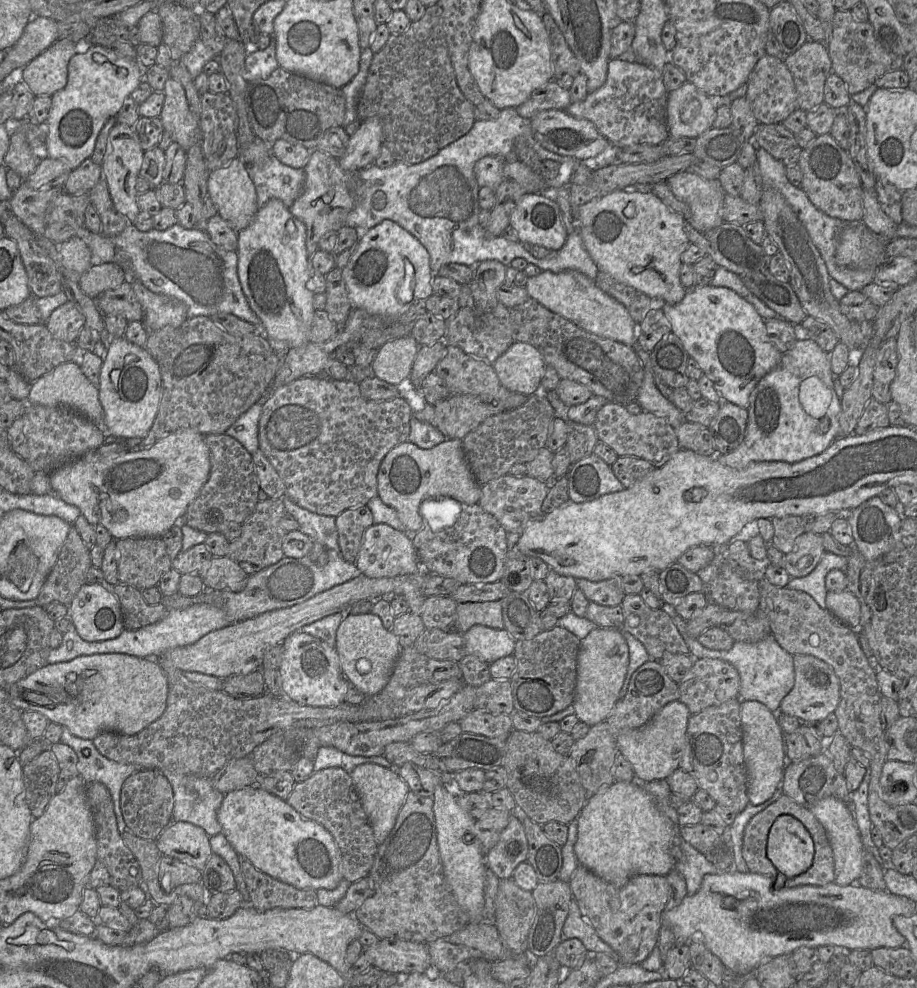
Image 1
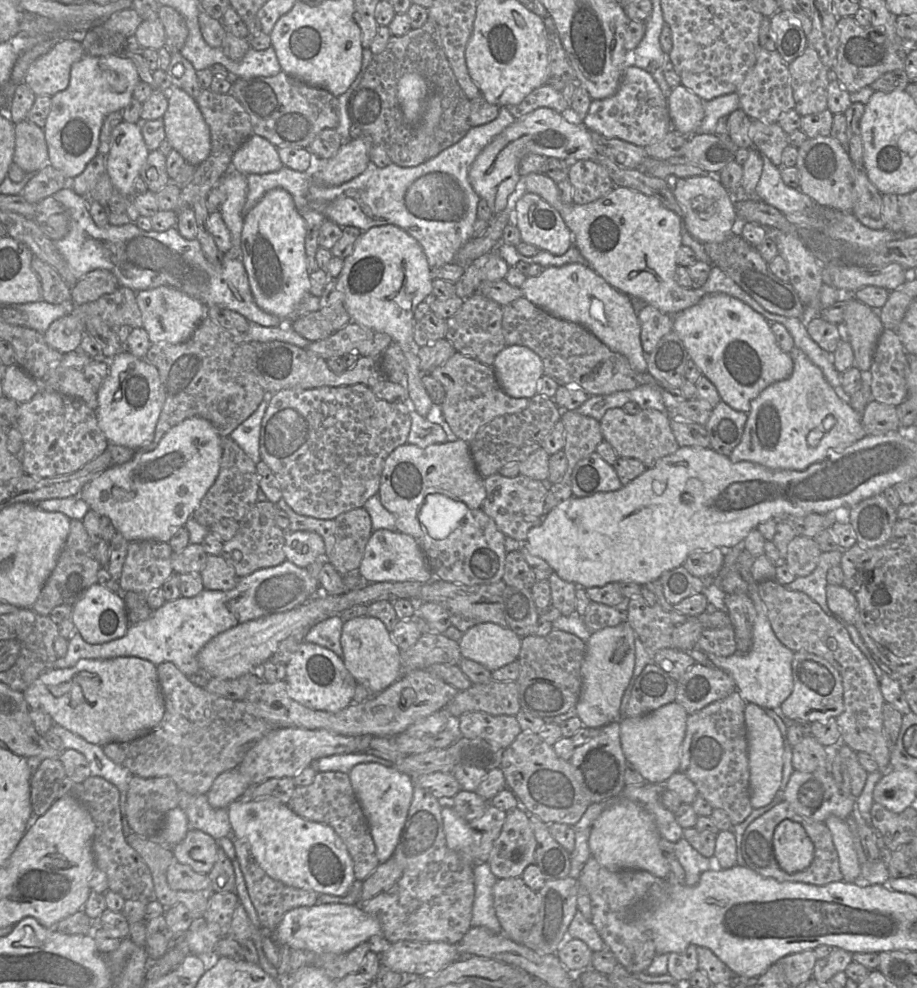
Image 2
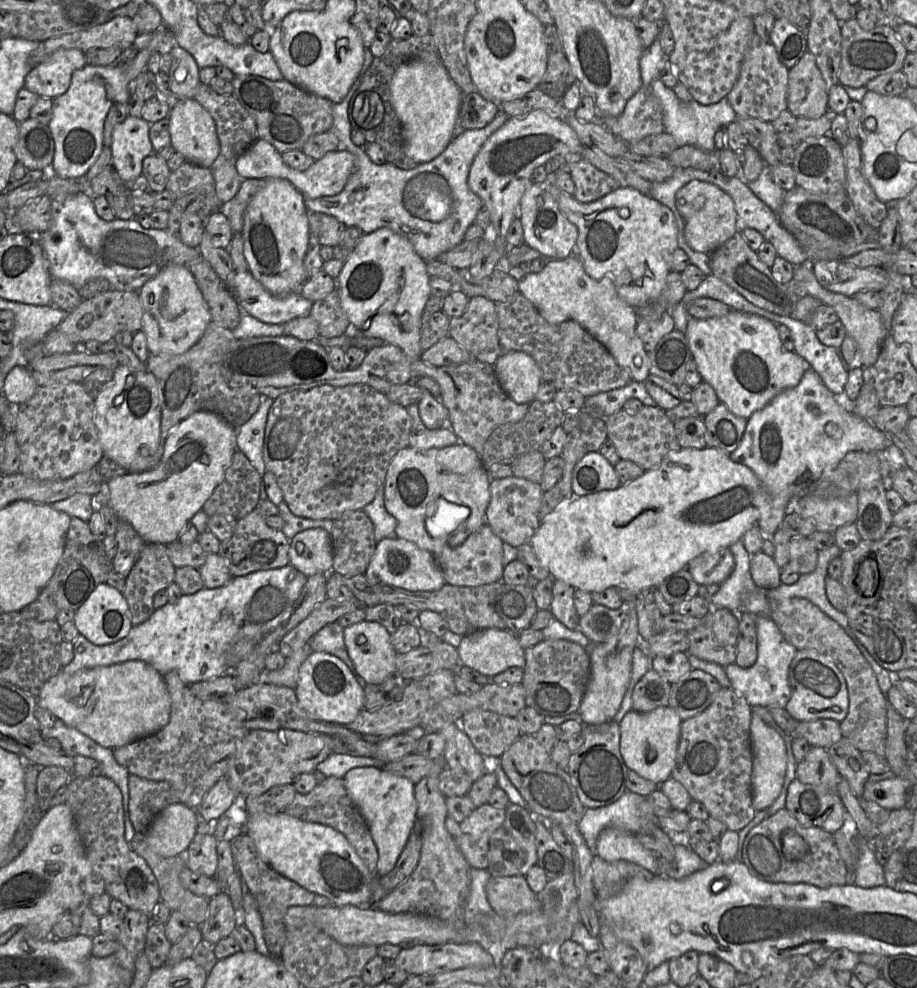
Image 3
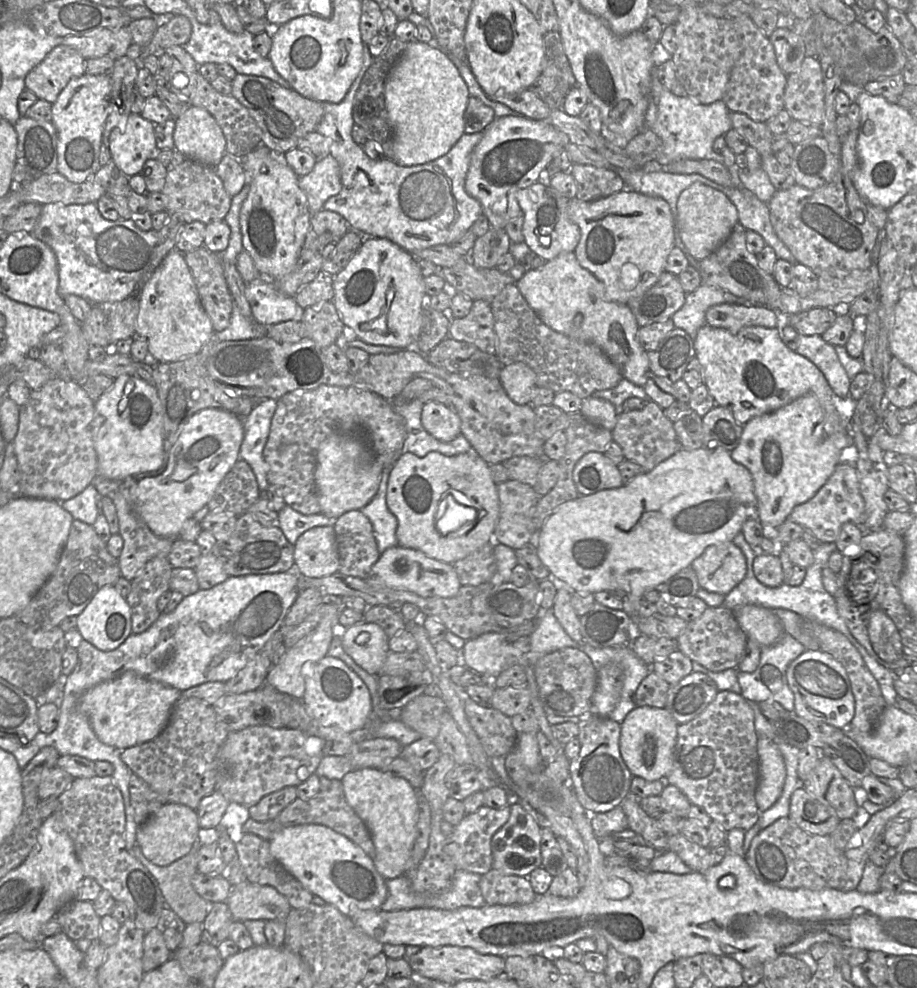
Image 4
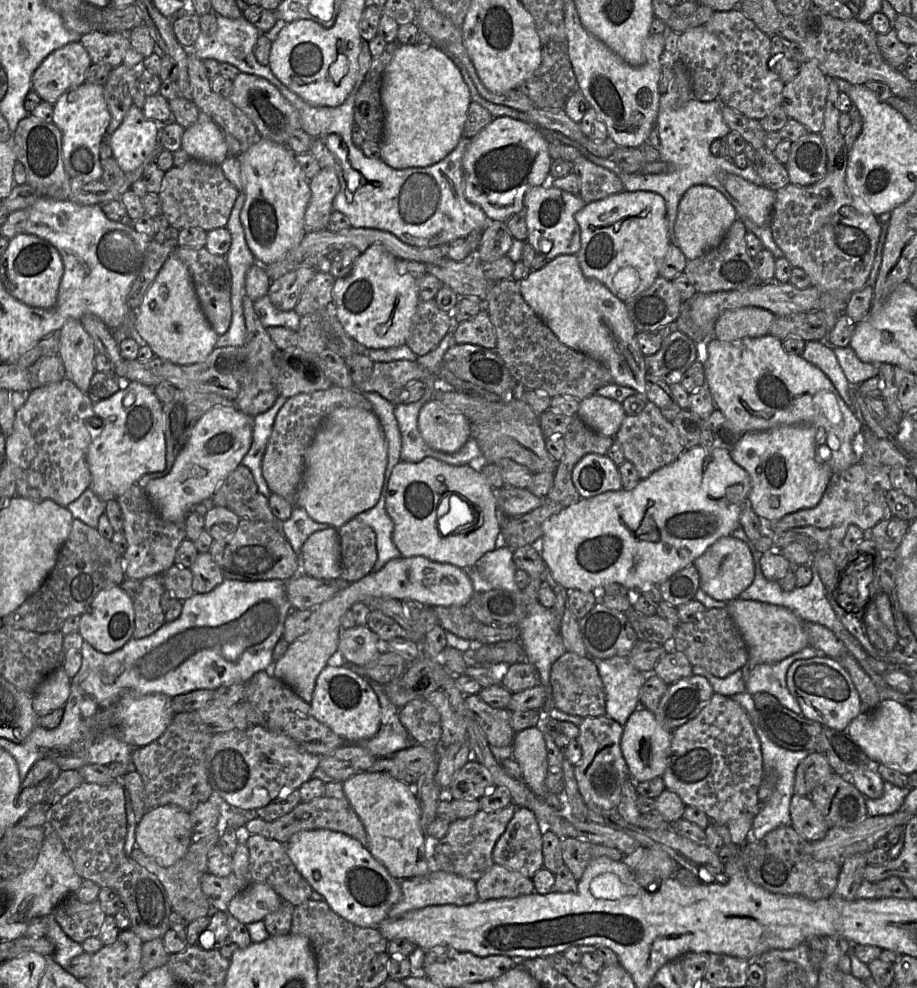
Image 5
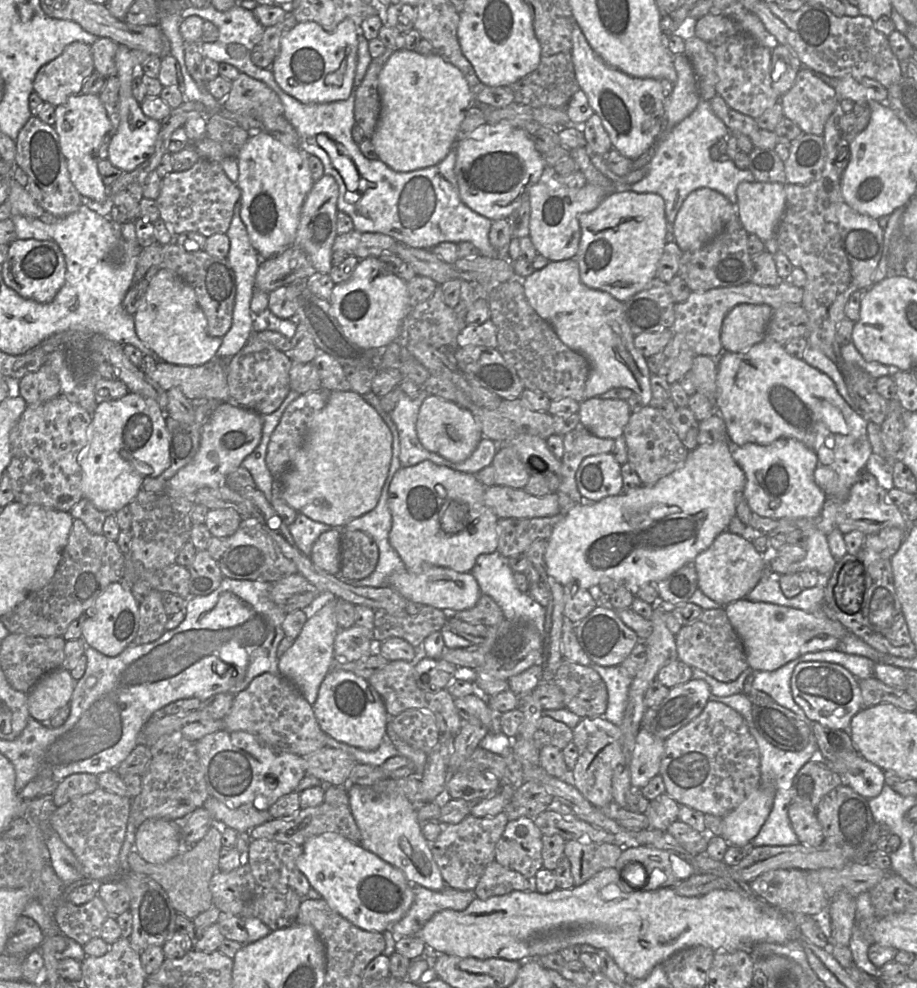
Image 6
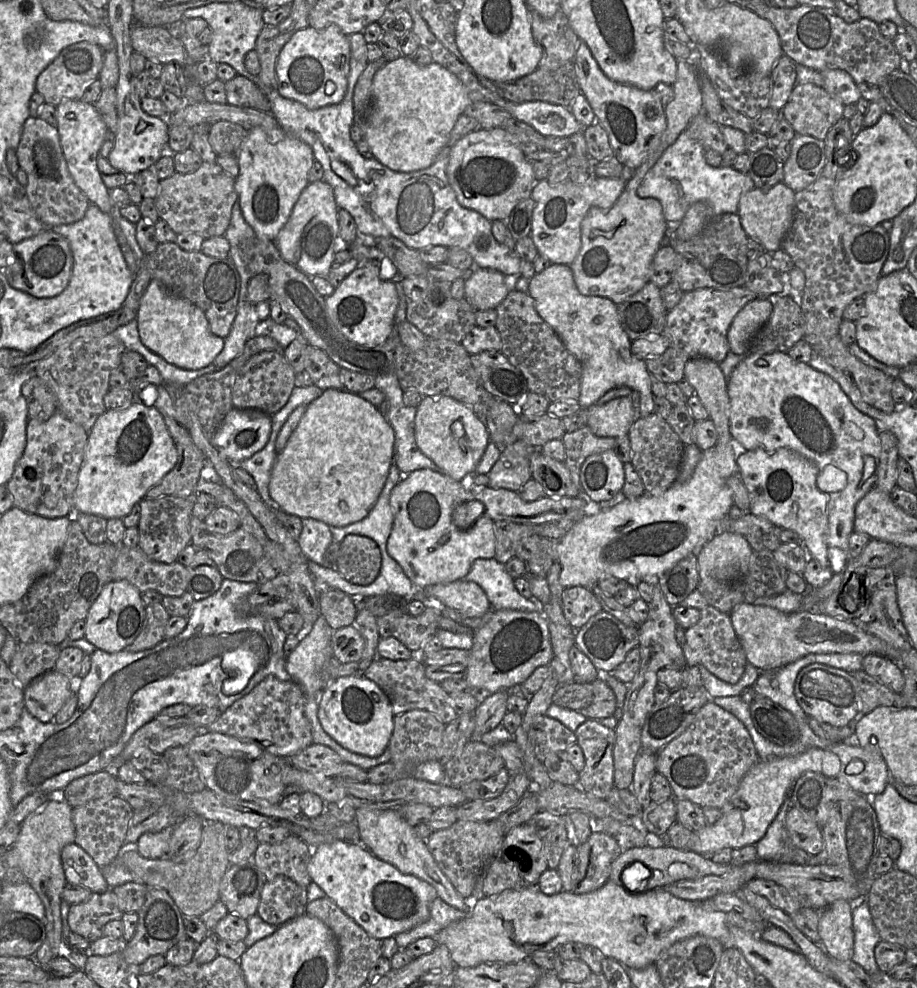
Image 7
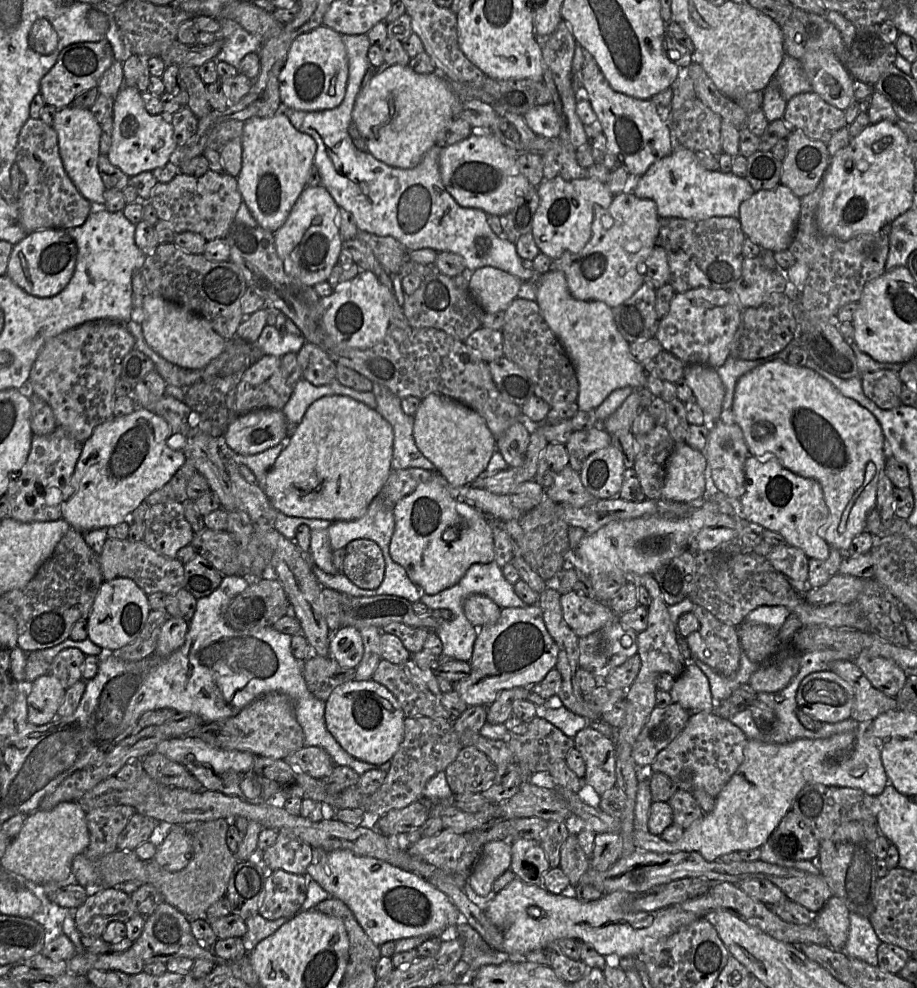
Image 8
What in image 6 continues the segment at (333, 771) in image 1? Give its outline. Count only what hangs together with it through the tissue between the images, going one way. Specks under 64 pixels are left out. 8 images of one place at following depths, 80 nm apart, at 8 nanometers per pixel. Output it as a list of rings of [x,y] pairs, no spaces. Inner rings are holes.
[[[326,802],[317,807],[300,809],[293,817],[272,819],[256,826],[249,832],[252,839],[265,839],[297,845],[303,845],[308,839],[324,833],[335,833],[354,843],[361,844],[361,833],[349,805],[332,806]]]

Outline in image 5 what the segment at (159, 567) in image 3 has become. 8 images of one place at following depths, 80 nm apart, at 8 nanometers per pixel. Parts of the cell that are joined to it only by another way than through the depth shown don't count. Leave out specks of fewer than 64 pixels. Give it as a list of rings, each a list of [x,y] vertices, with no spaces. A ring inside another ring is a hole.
[[[161,575],[142,579],[139,594],[133,599],[135,612],[134,638],[147,637],[157,631],[166,621],[160,600],[165,592]]]

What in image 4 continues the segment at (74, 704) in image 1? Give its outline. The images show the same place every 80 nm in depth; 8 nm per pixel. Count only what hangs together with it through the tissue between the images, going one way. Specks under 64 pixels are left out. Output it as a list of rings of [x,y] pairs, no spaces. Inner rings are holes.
[[[127,671],[118,678],[102,682],[86,691],[80,699],[80,711],[88,717],[94,733],[102,743],[124,750],[156,738],[168,724],[180,696],[181,691],[169,685]]]

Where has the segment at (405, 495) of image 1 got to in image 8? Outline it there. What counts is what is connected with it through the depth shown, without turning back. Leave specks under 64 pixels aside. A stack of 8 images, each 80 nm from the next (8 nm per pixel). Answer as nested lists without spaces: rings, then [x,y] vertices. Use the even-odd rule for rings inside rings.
[[[438,483],[420,484],[412,494],[394,506],[393,514],[395,529],[389,545],[390,556],[405,569],[410,580],[424,594],[435,595],[457,584],[474,563],[486,564],[494,561],[494,541],[489,519],[474,507],[455,501]],[[450,529],[457,529],[457,537],[451,542],[446,542],[443,534]]]

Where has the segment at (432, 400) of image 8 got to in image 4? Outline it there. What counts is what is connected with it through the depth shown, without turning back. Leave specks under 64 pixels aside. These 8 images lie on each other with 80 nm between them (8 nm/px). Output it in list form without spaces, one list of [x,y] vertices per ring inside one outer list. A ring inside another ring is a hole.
[[[440,402],[423,405],[421,423],[425,430],[442,442],[450,442],[461,434],[461,419],[452,409]]]

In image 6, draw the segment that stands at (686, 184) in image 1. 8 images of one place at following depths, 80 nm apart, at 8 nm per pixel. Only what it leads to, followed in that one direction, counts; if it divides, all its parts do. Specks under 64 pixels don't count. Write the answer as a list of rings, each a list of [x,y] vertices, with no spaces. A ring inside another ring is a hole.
[[[710,188],[692,191],[684,200],[674,221],[675,243],[683,252],[694,251],[711,241],[724,226],[737,214],[733,205],[721,193]]]

